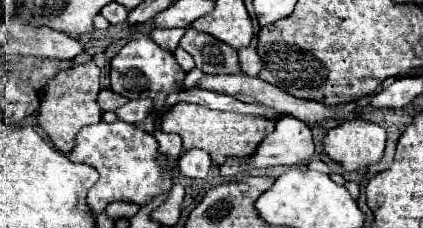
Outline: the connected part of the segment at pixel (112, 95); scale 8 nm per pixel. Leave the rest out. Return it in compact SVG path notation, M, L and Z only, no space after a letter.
M101 89L99 91L99 105L101 105L101 109L103 111L115 111L117 107L121 107L121 105L125 105L129 99L127 97L121 97L119 93L115 93L115 91L109 91L109 89Z

